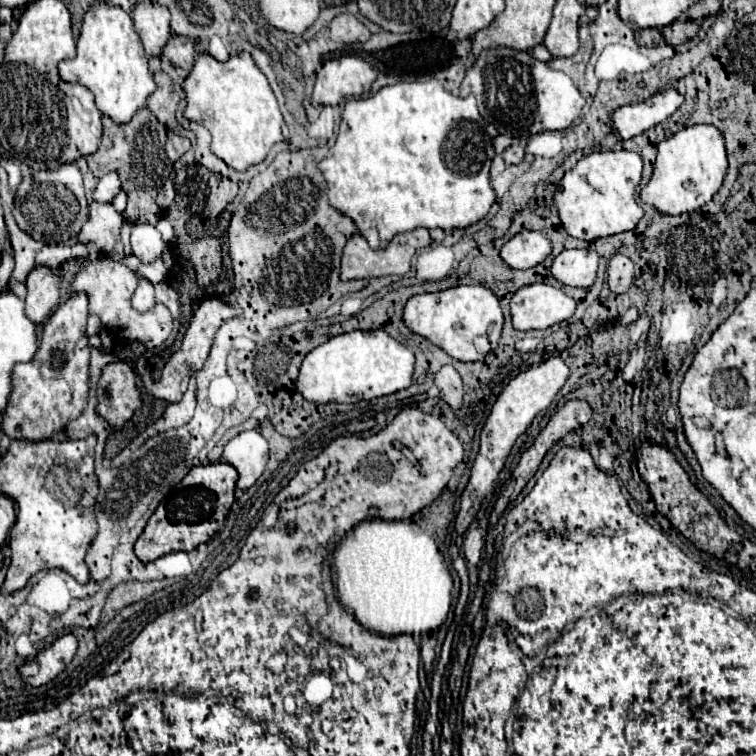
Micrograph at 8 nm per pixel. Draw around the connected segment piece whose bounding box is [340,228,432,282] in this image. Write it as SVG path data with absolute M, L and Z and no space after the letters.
M412 230L412 232L406 232L406 234L398 234L398 238L394 238L390 242L390 246L382 252L376 252L368 246L368 242L356 234L352 236L344 250L342 250L342 270L340 270L340 278L344 282L348 280L356 280L356 278L378 278L378 276L404 276L408 270L410 270L410 262L412 262L412 256L416 254L416 250L420 248L426 248L430 246L432 240L430 240L430 234L428 230Z

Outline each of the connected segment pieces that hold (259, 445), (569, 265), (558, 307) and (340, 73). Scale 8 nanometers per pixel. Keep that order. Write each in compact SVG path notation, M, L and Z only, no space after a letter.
M256 430L240 432L226 444L222 458L238 470L236 488L248 490L262 476L266 468L268 442Z
M564 250L552 262L552 274L566 286L588 288L596 280L598 254L594 250Z
M544 282L522 286L512 302L512 322L516 330L548 328L568 320L576 310L576 300Z
M340 56L324 62L312 93L314 106L338 106L350 96L368 94L377 71L359 56Z

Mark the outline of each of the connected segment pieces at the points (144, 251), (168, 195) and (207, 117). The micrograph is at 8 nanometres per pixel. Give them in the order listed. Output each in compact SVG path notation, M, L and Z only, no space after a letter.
M134 224L130 234L130 244L134 256L144 264L154 262L164 250L168 250L168 244L162 240L160 232L150 224L142 224L142 226Z
M166 182L164 188L156 196L156 204L160 210L166 210L172 204L172 200L174 200L174 186L172 186L172 182Z
M240 52L226 62L218 62L210 54L200 54L182 88L188 102L184 116L210 130L212 152L230 168L248 170L252 164L260 164L268 150L284 140L284 118L276 96L248 52Z

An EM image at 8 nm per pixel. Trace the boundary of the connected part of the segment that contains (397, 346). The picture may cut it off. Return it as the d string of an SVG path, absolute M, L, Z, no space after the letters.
M354 330L338 334L306 354L298 390L310 402L360 402L394 394L412 384L416 358L410 348L390 338L384 330Z

